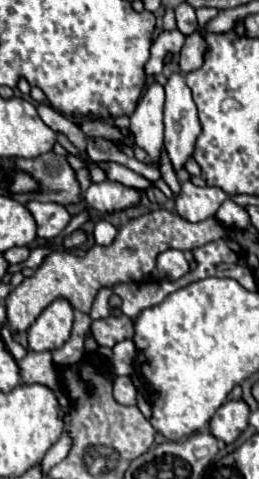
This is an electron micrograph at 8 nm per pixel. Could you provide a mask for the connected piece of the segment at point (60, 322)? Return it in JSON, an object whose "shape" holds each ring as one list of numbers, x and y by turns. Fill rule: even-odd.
{"shape":[[67,300,51,302,29,328,29,350,45,352,61,348,71,334,73,308]]}

